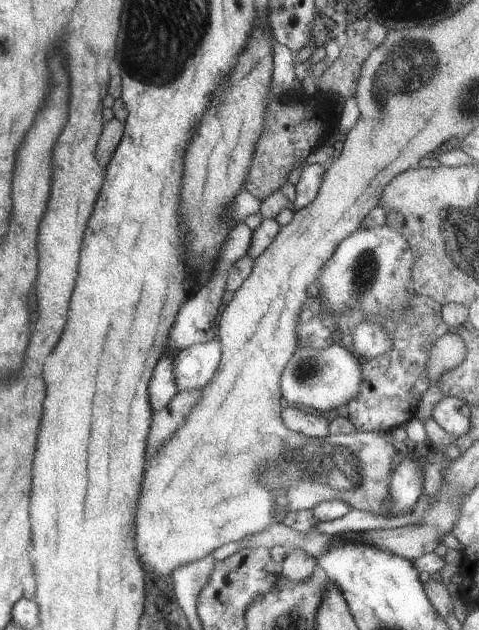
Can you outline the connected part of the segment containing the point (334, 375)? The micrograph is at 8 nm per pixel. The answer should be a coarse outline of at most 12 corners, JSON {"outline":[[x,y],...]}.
{"outline":[[341,344],[296,347],[280,373],[289,405],[326,413],[360,391]]}

